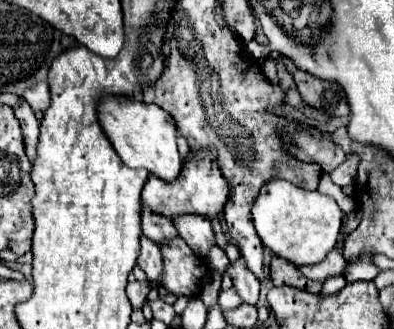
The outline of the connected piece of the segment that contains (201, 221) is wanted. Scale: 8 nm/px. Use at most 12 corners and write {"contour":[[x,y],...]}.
{"contour":[[207,217],[173,219],[179,237],[205,257],[215,243]]}

